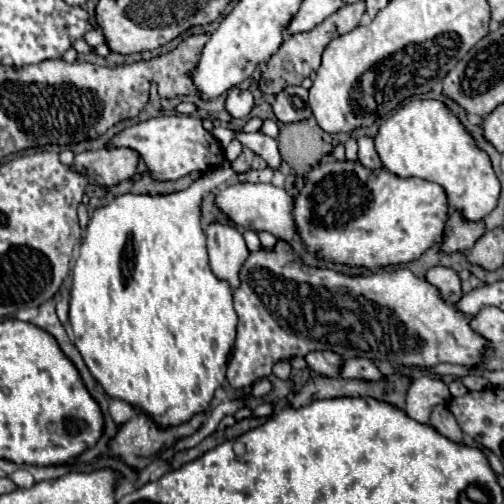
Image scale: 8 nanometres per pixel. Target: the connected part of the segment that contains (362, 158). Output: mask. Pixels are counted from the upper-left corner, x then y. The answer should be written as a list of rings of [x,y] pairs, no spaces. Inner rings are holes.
[[[358,138],[358,162],[370,170],[382,168],[380,156],[374,150],[374,140],[372,138]]]

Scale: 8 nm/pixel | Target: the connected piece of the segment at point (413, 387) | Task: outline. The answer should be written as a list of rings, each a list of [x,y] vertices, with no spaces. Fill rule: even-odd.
[[[422,376],[422,378],[414,380],[408,388],[404,412],[412,420],[428,426],[432,408],[438,406],[440,402],[450,402],[448,386],[442,384],[440,380],[432,380],[430,376]]]

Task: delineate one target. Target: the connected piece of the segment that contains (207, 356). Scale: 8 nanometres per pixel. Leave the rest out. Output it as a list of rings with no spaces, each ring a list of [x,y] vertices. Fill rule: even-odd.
[[[216,168],[216,172],[208,172],[208,176],[202,176],[192,186],[188,186],[182,192],[168,194],[168,196],[136,196],[136,194],[124,194],[114,198],[108,206],[98,208],[94,216],[90,218],[86,238],[80,244],[78,260],[72,264],[72,292],[70,292],[70,326],[74,334],[74,346],[82,354],[88,370],[98,380],[98,384],[104,388],[104,392],[110,398],[118,398],[134,406],[136,410],[142,410],[148,414],[160,428],[172,428],[180,426],[192,420],[192,416],[206,412],[210,408],[210,402],[214,398],[216,388],[222,386],[226,380],[226,366],[228,358],[234,348],[236,340],[236,312],[232,308],[232,292],[228,284],[222,280],[216,280],[216,276],[210,270],[208,254],[206,254],[206,236],[200,226],[200,200],[204,192],[212,192],[218,186],[222,186],[228,178],[232,178],[232,170]]]

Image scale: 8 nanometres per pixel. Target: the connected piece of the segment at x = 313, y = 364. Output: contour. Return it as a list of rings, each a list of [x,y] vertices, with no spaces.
[[[310,352],[306,356],[306,362],[308,362],[308,368],[328,378],[340,376],[342,366],[344,366],[344,358],[334,352]]]

